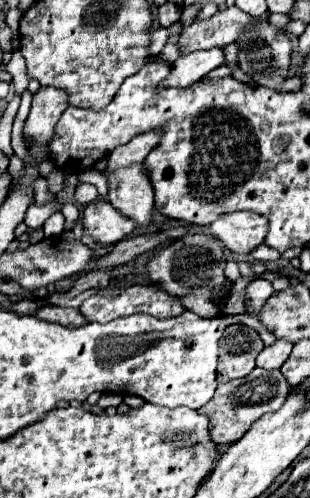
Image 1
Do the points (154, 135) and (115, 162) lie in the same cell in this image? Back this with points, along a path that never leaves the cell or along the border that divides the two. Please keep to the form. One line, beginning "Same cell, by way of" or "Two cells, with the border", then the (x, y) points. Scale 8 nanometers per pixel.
Same cell, by way of (135, 146)

